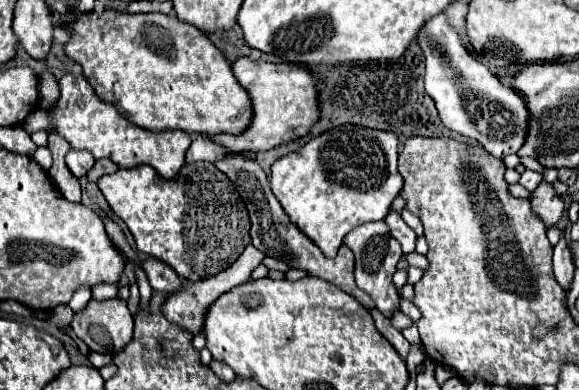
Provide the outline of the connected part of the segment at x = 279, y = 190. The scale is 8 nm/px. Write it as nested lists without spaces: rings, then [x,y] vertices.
[[[338,127],[312,139],[294,155],[278,159],[272,165],[270,187],[274,191],[274,197],[280,201],[282,209],[286,211],[288,219],[308,239],[312,239],[326,257],[336,257],[336,251],[346,233],[350,233],[358,225],[370,221],[382,221],[388,215],[394,197],[402,189],[402,175],[398,173],[396,159],[398,159],[398,139],[392,131]]]

